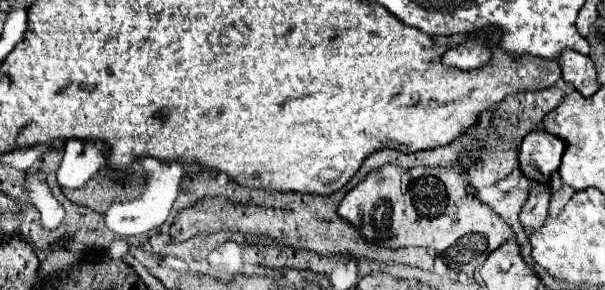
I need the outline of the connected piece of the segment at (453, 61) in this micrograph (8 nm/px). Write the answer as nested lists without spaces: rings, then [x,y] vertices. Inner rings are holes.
[[[470,39],[450,49],[442,59],[446,65],[454,65],[458,69],[476,69],[490,59],[490,49],[484,39]]]

